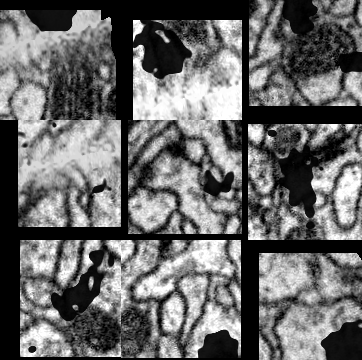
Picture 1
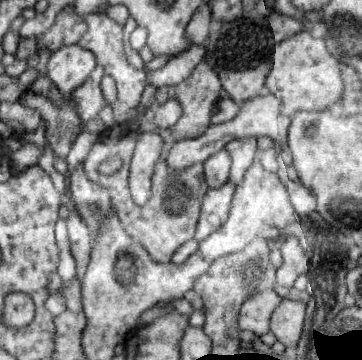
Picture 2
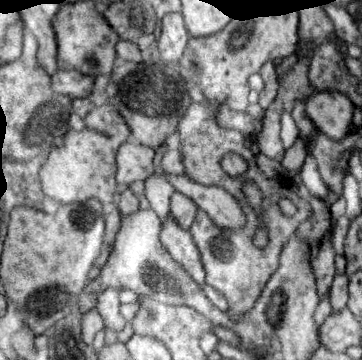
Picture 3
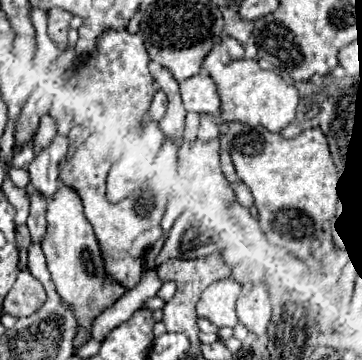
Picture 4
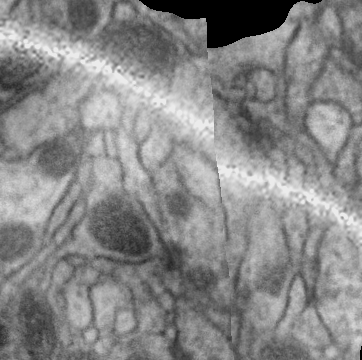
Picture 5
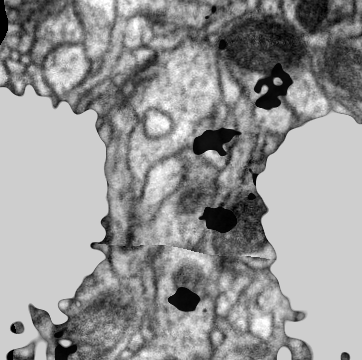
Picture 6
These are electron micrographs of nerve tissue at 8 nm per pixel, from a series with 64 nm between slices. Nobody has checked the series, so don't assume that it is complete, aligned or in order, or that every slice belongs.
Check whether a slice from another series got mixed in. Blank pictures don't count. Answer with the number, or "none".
none

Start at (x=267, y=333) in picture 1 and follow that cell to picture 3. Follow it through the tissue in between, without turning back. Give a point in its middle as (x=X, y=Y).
(x=112, y=219)

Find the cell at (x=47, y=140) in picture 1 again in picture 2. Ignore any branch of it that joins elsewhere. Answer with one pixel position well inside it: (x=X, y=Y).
(x=184, y=252)

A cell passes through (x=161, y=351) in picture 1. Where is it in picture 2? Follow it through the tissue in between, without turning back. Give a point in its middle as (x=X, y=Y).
(x=215, y=208)

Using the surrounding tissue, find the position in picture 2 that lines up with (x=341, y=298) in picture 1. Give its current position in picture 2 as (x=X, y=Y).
(x=357, y=112)

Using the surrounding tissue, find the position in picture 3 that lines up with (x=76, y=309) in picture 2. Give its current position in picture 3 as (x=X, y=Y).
(x=327, y=354)

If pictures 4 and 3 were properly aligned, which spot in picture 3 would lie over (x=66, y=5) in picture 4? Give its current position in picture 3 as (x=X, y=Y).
(x=256, y=61)

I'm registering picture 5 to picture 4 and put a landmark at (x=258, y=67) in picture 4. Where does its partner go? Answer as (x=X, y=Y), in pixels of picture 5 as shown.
(x=43, y=87)

